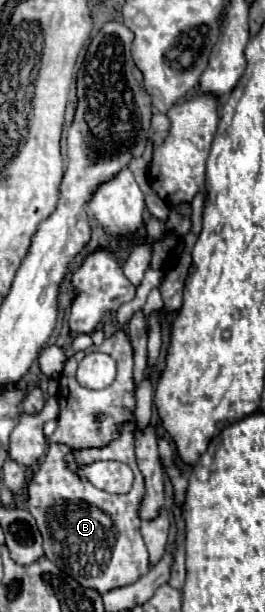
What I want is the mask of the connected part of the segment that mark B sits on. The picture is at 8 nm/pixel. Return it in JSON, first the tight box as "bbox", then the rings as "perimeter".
{"bbox":[28,425,148,593],"perimeter":[[[124,425],[122,435],[104,449],[86,449],[86,451],[78,451],[78,455],[76,455],[76,463],[80,467],[92,465],[96,461],[106,461],[106,459],[122,461],[122,463],[130,465],[130,469],[134,471],[134,483],[132,483],[132,489],[124,495],[112,495],[108,491],[102,491],[102,489],[94,487],[90,481],[82,479],[72,469],[68,469],[68,463],[64,461],[64,455],[68,451],[70,449],[66,445],[52,443],[46,453],[46,459],[42,461],[40,469],[34,473],[34,477],[28,485],[28,511],[36,519],[38,529],[42,533],[44,555],[58,569],[62,569],[64,573],[74,577],[82,587],[90,587],[100,593],[106,593],[110,589],[130,585],[130,583],[138,581],[144,573],[148,573],[148,551],[146,551],[146,545],[140,535],[140,517],[138,517],[138,503],[144,495],[144,479],[142,479],[142,473],[134,459],[134,427]]]}

